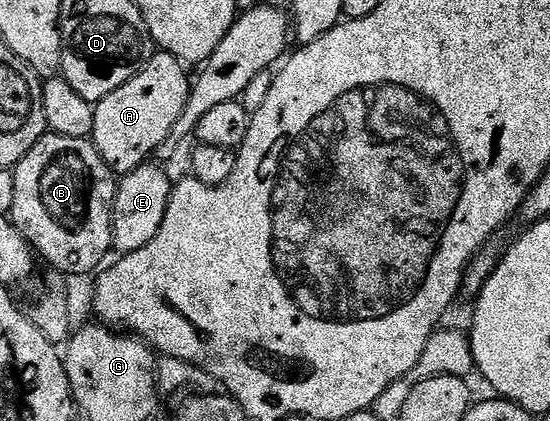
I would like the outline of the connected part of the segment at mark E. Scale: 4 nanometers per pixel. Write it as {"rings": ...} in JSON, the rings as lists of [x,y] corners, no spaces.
{"rings":[[[151,162],[143,164],[118,181],[111,223],[111,247],[119,256],[128,256],[141,250],[141,246],[149,246],[149,242],[157,238],[161,222],[165,222],[165,210],[169,206],[173,180],[153,165]]]}

